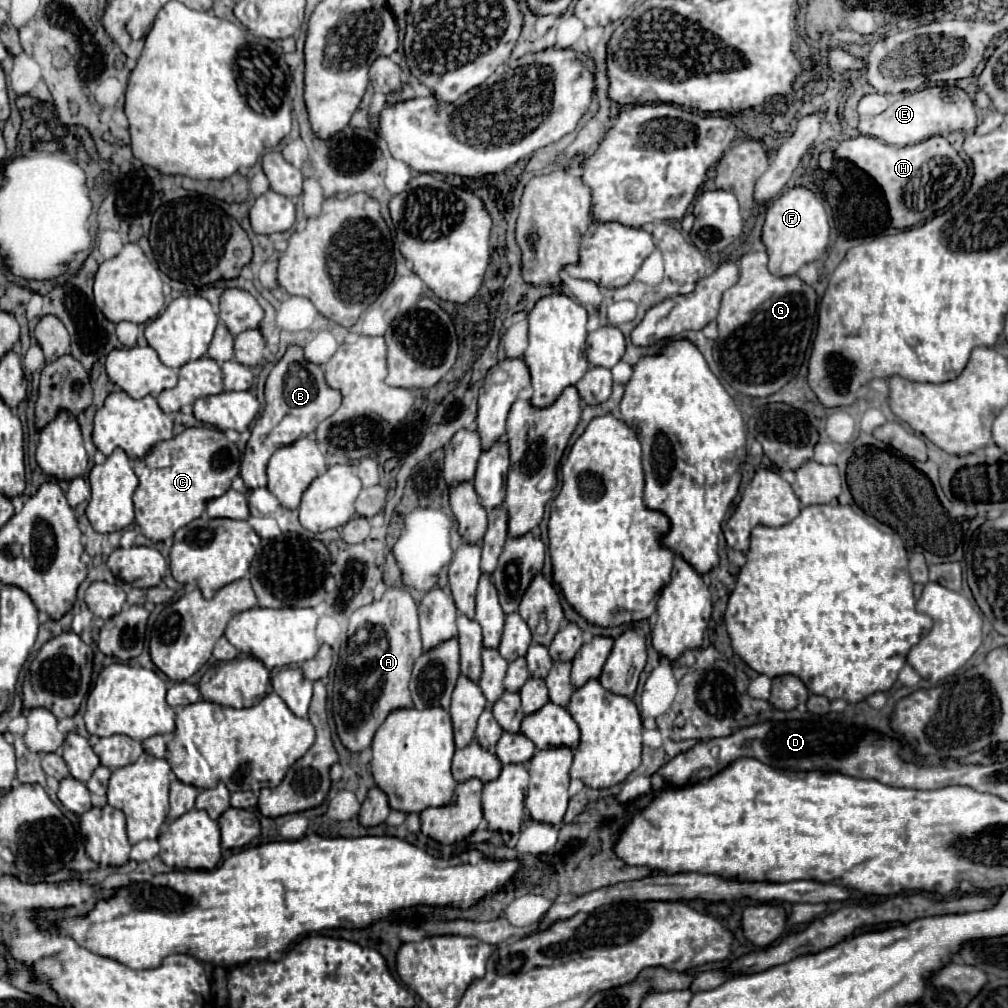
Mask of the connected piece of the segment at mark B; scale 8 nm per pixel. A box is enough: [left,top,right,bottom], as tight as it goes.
[240,346,342,488]

